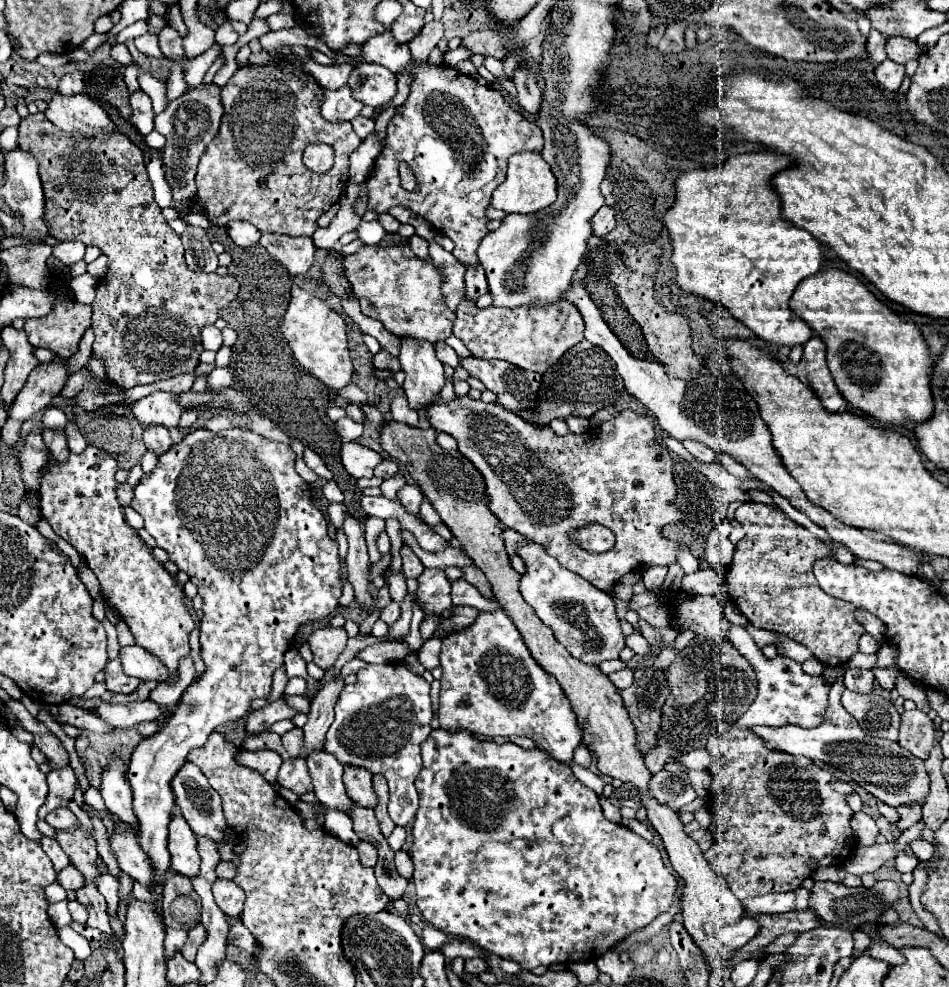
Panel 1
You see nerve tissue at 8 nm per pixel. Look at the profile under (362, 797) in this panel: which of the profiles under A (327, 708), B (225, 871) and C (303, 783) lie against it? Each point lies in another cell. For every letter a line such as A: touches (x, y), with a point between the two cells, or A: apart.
A: apart
B: apart
C: apart

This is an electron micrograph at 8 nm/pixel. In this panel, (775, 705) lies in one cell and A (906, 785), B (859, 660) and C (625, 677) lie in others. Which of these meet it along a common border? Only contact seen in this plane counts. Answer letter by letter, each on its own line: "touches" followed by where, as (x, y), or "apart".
A: touches (799, 726)
B: apart
C: apart

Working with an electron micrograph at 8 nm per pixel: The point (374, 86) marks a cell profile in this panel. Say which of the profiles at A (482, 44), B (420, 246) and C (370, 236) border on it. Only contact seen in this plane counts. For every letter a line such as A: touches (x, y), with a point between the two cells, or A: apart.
A: apart
B: apart
C: apart

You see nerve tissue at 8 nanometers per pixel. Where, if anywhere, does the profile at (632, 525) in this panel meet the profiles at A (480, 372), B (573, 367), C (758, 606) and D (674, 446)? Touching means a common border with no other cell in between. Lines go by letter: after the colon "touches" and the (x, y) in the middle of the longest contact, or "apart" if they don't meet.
A: touches (505, 408)
B: touches (531, 422)
C: apart
D: touches (665, 446)

